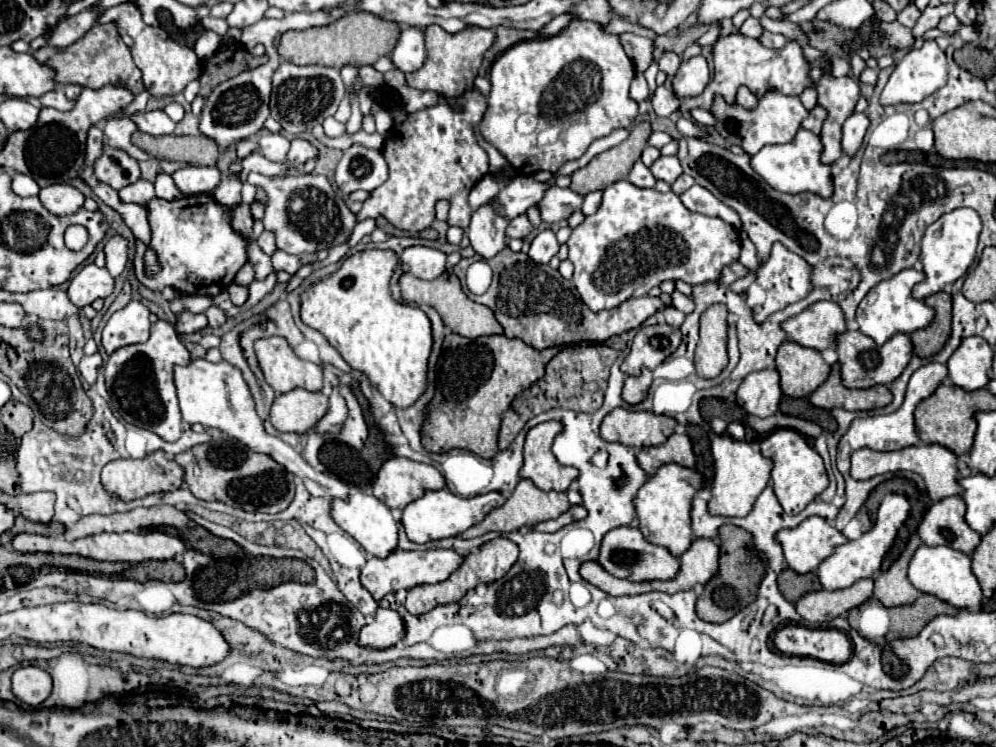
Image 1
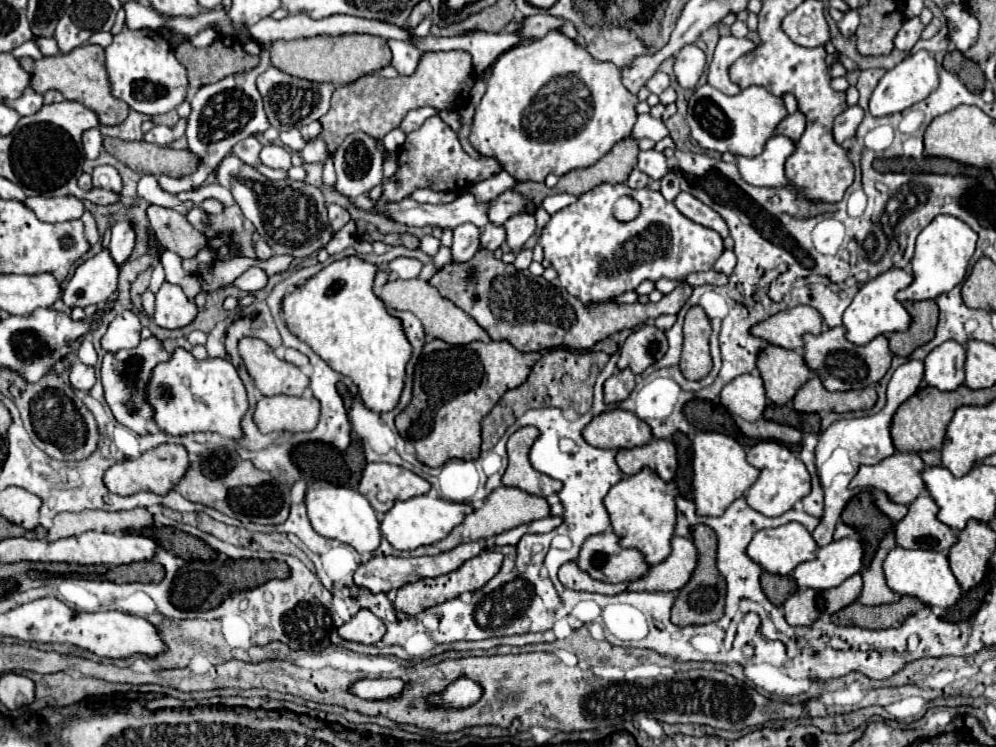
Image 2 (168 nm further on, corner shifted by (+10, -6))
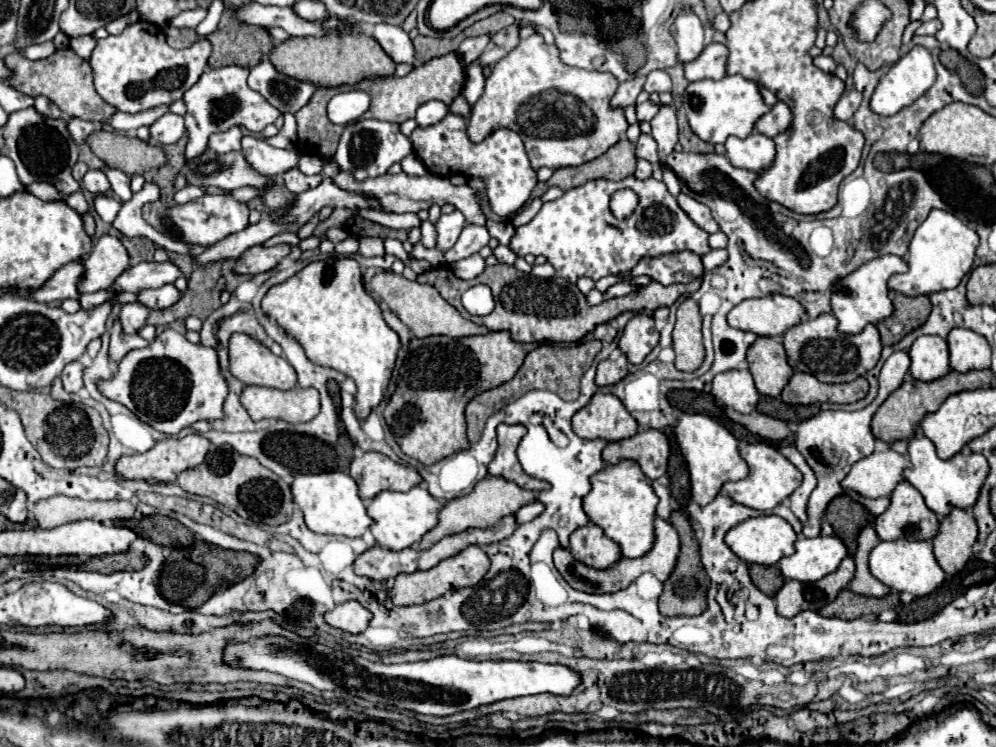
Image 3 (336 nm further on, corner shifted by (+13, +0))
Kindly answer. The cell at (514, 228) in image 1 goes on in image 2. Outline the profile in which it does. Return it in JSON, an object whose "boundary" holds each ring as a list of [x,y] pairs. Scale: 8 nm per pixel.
{"boundary":[[[487,225],[481,229],[481,249],[499,249],[503,243],[505,243],[505,231],[503,227],[495,227],[495,225]]]}

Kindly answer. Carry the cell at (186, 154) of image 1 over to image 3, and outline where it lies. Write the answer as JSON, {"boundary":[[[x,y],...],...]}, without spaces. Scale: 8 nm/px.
{"boundary":[[[94,131],[86,143],[108,167],[128,175],[144,175],[150,169],[160,169],[168,161],[162,147],[120,133]]]}

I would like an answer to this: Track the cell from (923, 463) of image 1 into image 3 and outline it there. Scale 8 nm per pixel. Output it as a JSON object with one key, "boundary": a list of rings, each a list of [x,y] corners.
{"boundary":[[[892,449],[874,451],[872,455],[860,459],[852,465],[850,473],[842,481],[846,491],[856,491],[864,497],[890,497],[900,481],[904,481],[904,471],[908,467],[908,457]]]}

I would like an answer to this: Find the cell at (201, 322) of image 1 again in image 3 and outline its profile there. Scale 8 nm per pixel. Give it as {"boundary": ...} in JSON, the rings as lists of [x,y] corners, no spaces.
{"boundary":[[[162,285],[158,289],[144,289],[142,293],[138,293],[138,299],[142,305],[158,311],[172,307],[180,297],[182,293],[174,285]]]}

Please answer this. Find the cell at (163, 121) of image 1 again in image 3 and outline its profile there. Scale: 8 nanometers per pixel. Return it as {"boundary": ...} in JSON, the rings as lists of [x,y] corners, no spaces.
{"boundary":[[[170,111],[164,113],[158,121],[154,121],[150,125],[150,137],[154,137],[162,145],[176,143],[184,133],[186,133],[184,118],[180,115],[174,115]]]}

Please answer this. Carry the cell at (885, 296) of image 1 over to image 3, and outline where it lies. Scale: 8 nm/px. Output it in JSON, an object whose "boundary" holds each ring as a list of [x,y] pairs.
{"boundary":[[[884,255],[864,263],[854,273],[840,279],[832,291],[832,313],[838,319],[838,331],[846,335],[856,335],[866,325],[878,323],[890,317],[894,313],[894,307],[888,297],[888,279],[896,273],[906,273],[906,271],[908,271],[908,265],[902,257]]]}

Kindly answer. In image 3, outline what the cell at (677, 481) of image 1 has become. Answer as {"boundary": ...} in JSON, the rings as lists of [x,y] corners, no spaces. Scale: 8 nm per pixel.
{"boundary":[[[620,461],[618,465],[606,467],[592,477],[592,491],[584,497],[584,511],[590,521],[604,529],[604,533],[616,541],[624,557],[642,557],[654,545],[654,519],[656,519],[658,497],[642,473],[636,461]]]}

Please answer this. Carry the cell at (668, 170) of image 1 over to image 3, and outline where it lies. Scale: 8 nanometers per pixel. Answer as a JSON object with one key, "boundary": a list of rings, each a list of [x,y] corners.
{"boundary":[[[640,135],[640,139],[636,141],[636,157],[646,159],[652,165],[658,163],[658,147],[650,135]]]}

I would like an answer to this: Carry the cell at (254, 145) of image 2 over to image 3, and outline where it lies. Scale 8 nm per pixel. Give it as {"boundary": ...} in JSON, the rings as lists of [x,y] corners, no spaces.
{"boundary":[[[230,129],[228,133],[216,133],[216,137],[212,137],[212,141],[208,143],[208,149],[212,149],[214,153],[240,151],[242,149],[242,131]]]}

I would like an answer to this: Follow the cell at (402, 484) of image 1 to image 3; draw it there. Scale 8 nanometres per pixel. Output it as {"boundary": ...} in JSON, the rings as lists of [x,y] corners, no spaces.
{"boundary":[[[364,453],[350,463],[350,477],[360,489],[364,503],[370,503],[380,491],[408,491],[422,483],[414,467],[394,463],[382,453]]]}

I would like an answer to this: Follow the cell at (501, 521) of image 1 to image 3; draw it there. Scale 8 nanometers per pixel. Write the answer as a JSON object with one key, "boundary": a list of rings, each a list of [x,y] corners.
{"boundary":[[[488,475],[486,479],[482,479],[468,495],[464,497],[458,497],[450,503],[444,505],[444,509],[440,511],[440,521],[436,525],[436,529],[428,531],[420,545],[422,549],[430,549],[434,543],[438,543],[442,537],[448,537],[448,535],[454,535],[454,533],[462,533],[470,527],[478,527],[478,529],[486,529],[486,527],[492,527],[496,525],[502,517],[506,515],[514,515],[520,507],[528,505],[528,503],[534,503],[536,501],[536,493],[534,491],[528,491],[528,489],[522,489],[518,487],[516,483],[512,481],[506,481],[504,477],[492,477]]]}

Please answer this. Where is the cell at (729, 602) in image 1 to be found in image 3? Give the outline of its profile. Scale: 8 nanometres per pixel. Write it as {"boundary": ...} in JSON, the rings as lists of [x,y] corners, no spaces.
{"boundary":[[[674,509],[670,523],[676,527],[678,535],[680,535],[680,557],[678,557],[678,565],[672,571],[672,575],[664,581],[664,591],[660,595],[660,613],[666,617],[676,617],[676,615],[702,615],[706,611],[706,597],[708,597],[708,587],[710,587],[710,579],[702,567],[700,561],[700,545],[696,541],[694,529],[690,525],[690,519],[686,513],[682,513],[680,509]]]}

